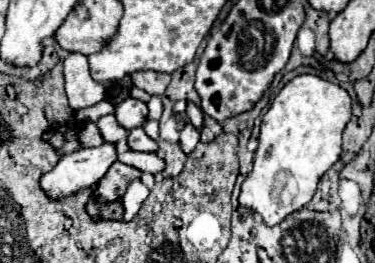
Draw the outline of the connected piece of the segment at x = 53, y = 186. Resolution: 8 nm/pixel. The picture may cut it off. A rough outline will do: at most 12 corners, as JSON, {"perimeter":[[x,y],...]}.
{"perimeter":[[115,146],[63,154],[41,176],[47,198],[95,186],[115,160]]}

